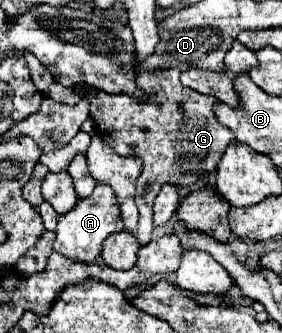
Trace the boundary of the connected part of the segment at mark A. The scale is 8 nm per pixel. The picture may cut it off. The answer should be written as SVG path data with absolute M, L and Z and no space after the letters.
M97 184L94 192L80 200L74 210L60 214L58 216L58 230L56 230L56 240L54 244L58 244L58 254L74 260L74 262L94 262L94 258L100 256L102 252L102 242L114 234L114 232L122 232L124 224L122 224L122 216L120 216L120 208L116 202L114 192L110 190L110 186L100 186Z

